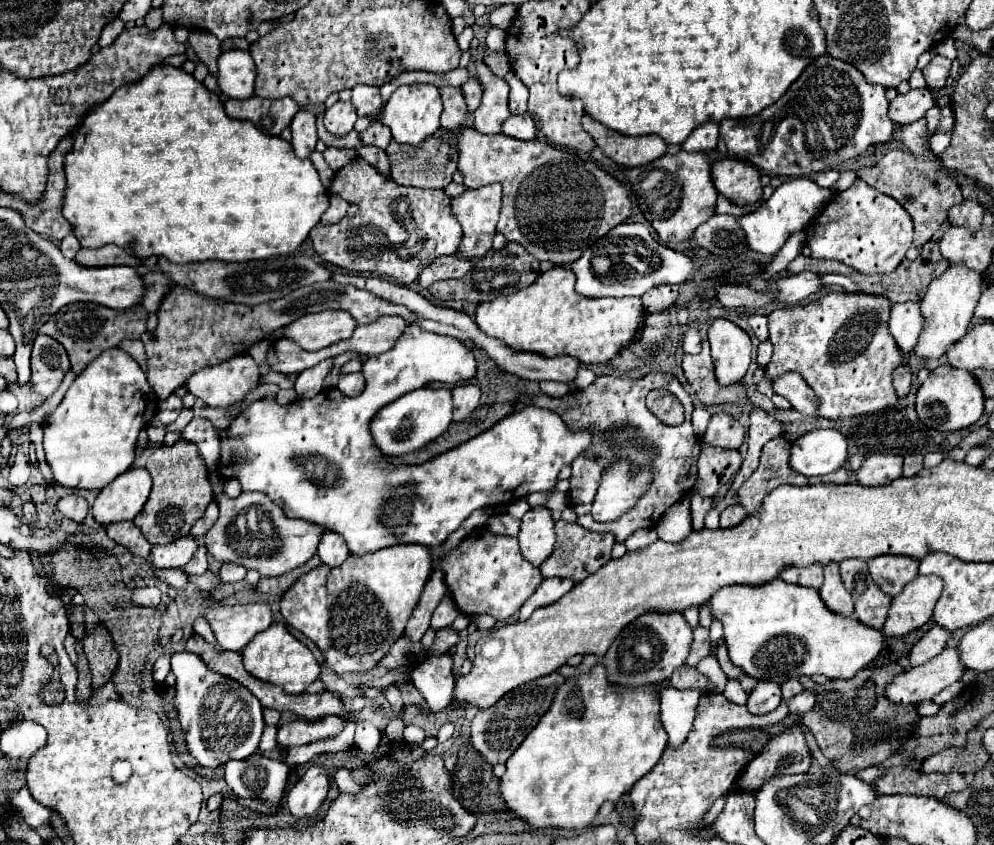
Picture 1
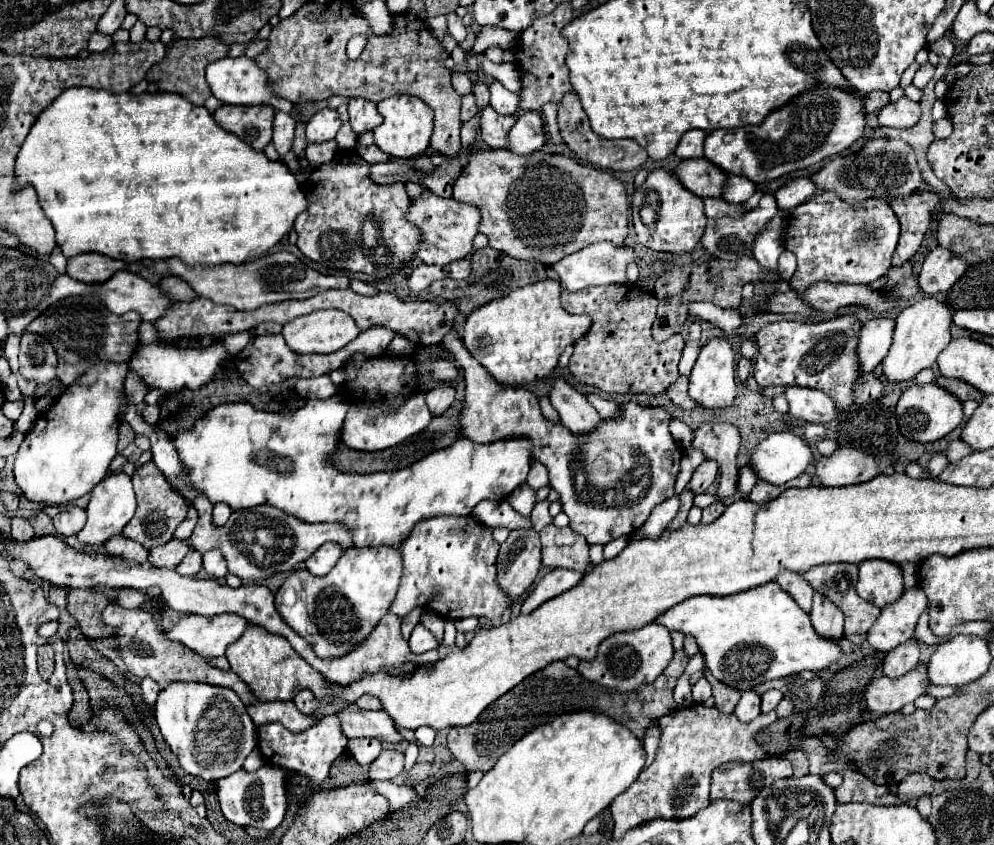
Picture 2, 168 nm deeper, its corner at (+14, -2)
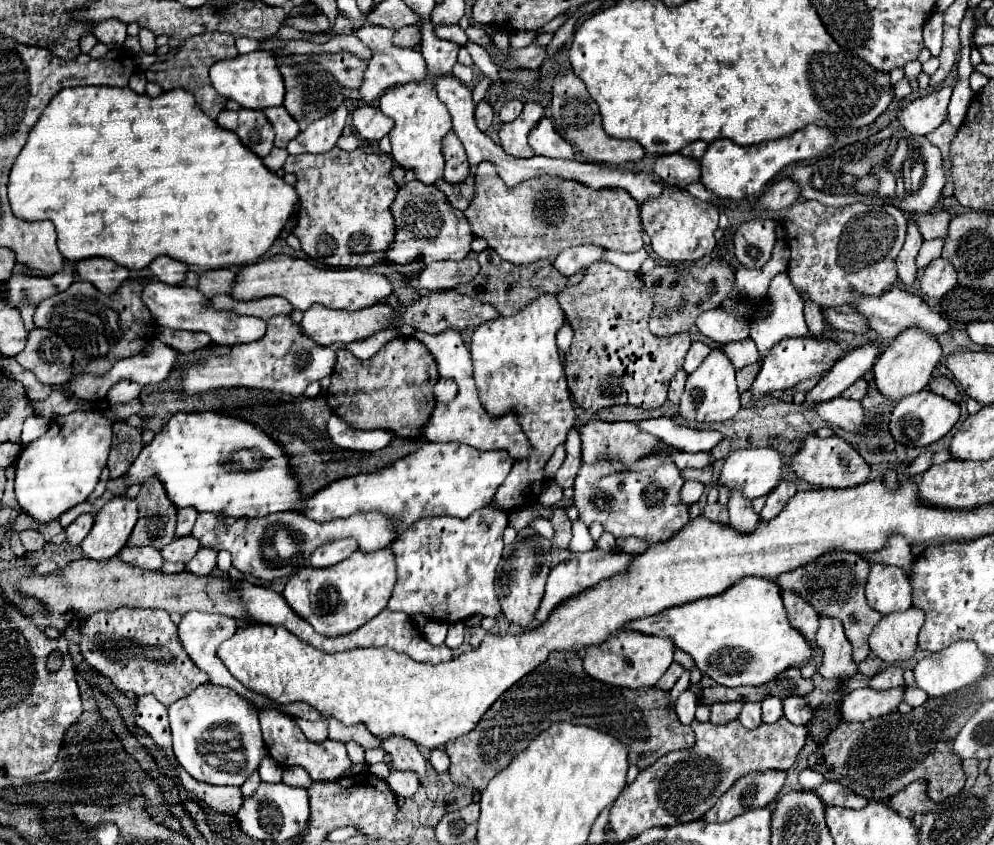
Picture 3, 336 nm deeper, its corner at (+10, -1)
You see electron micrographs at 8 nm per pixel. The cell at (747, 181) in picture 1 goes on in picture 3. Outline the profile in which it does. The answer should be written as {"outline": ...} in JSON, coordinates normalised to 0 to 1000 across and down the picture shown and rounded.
{"outline":[[[673,182],[673,185],[663,185],[657,194],[657,204],[671,218],[689,222],[695,215],[703,215],[705,208],[705,196],[701,189],[689,187],[685,182]]]}

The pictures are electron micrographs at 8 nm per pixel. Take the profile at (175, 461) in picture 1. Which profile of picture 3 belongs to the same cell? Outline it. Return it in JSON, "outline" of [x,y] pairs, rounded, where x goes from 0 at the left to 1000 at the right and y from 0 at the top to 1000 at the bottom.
{"outline":[[[156,566],[142,573],[138,599],[140,615],[132,630],[130,646],[154,646],[162,651],[176,637],[178,601],[174,601],[164,573]]]}

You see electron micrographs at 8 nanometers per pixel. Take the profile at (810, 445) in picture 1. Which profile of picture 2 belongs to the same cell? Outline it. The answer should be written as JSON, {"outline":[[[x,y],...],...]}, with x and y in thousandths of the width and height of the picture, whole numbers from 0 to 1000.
{"outline":[[[776,512],[762,527],[754,543],[754,553],[772,572],[788,574],[818,550],[818,534],[800,512]]]}

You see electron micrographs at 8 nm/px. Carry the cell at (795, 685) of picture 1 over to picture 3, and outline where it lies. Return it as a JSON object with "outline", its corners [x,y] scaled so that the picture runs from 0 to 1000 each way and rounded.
{"outline":[[[774,824],[768,828],[768,854],[780,857],[784,850],[788,850],[788,833],[784,826]]]}

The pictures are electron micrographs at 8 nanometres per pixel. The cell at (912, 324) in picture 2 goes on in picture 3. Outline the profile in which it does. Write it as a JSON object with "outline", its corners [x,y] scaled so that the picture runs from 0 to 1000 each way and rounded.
{"outline":[[[912,388],[898,402],[898,407],[888,417],[888,421],[882,424],[878,433],[884,466],[888,466],[894,473],[906,473],[910,469],[927,464],[933,457],[935,447],[939,445],[939,438],[945,431],[945,426],[947,426],[947,409],[943,400],[923,388]]]}

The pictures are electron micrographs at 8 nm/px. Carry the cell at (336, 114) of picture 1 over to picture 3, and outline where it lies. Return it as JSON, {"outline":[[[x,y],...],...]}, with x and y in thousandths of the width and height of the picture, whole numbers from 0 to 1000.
{"outline":[[[341,125],[335,135],[311,147],[305,156],[301,156],[301,161],[295,163],[293,170],[289,173],[289,180],[293,185],[331,180],[339,170],[349,137],[351,137],[351,130],[347,125]]]}

